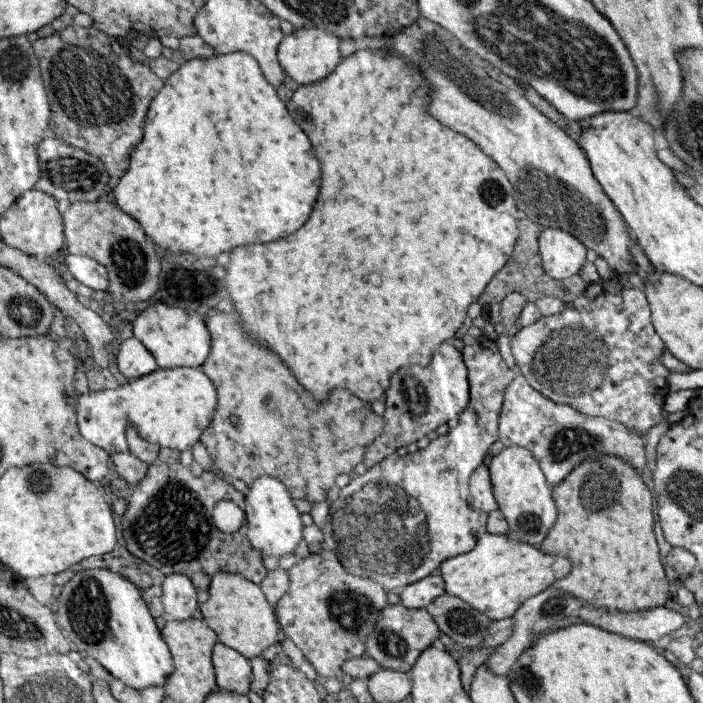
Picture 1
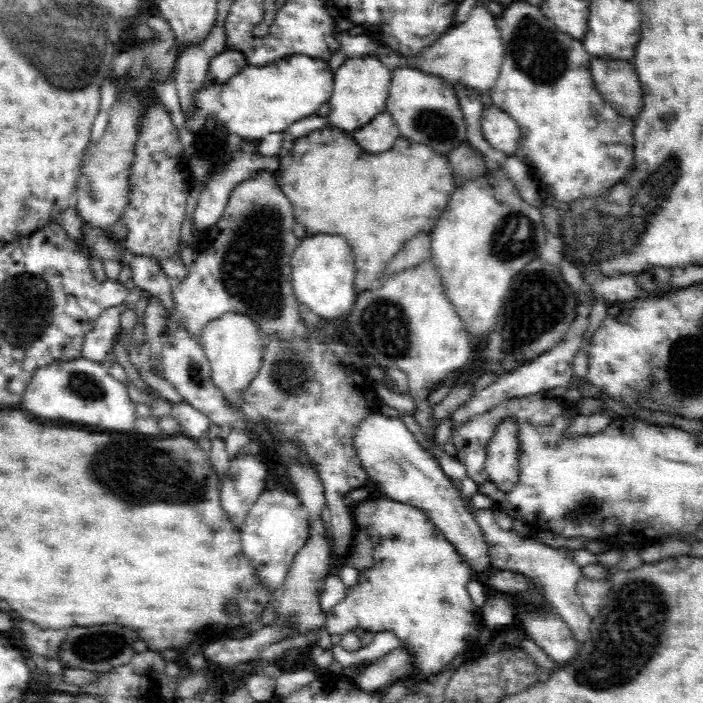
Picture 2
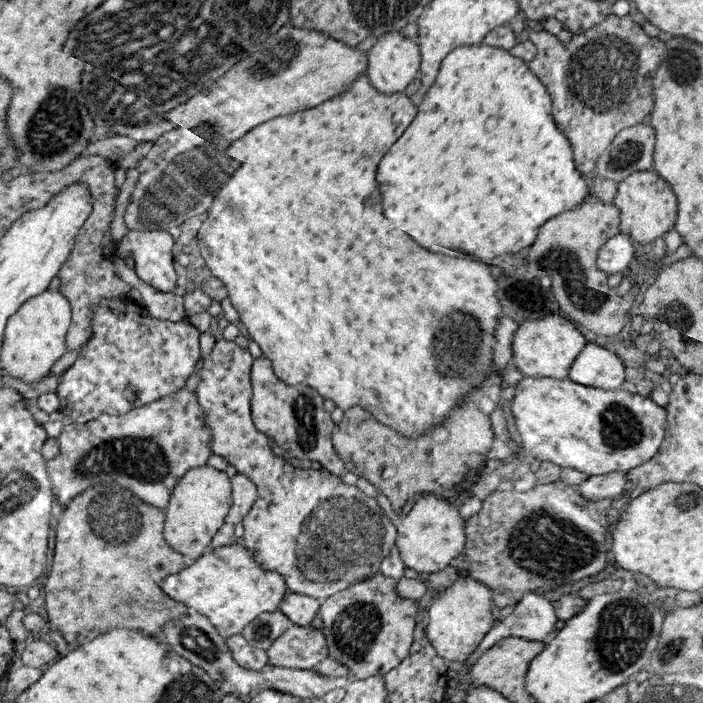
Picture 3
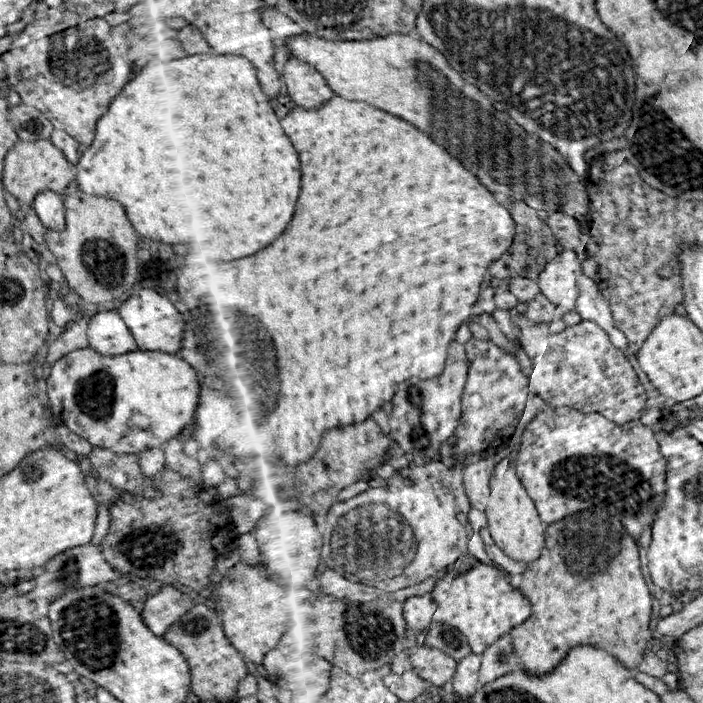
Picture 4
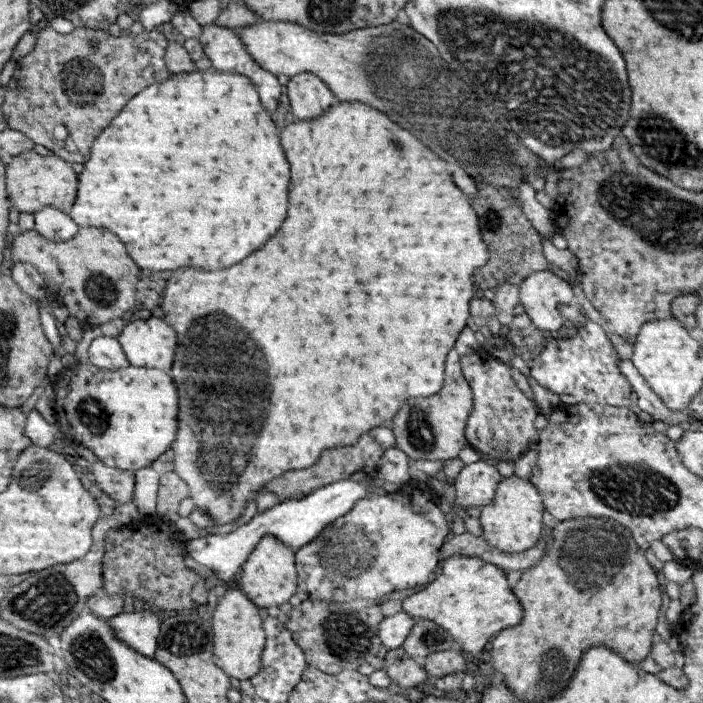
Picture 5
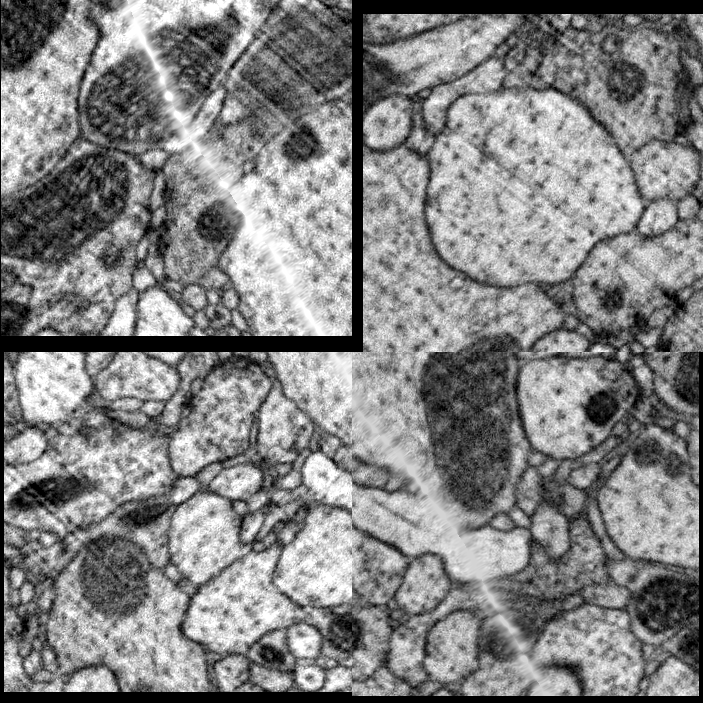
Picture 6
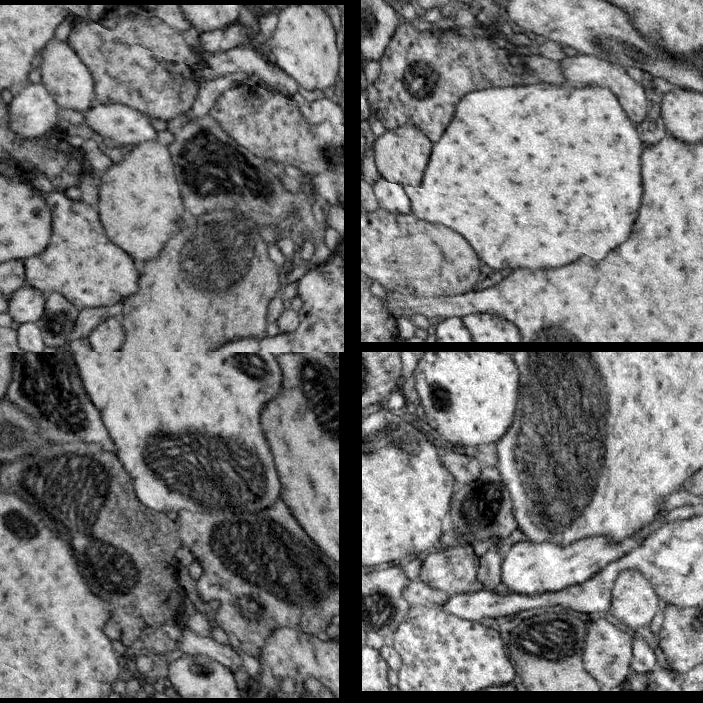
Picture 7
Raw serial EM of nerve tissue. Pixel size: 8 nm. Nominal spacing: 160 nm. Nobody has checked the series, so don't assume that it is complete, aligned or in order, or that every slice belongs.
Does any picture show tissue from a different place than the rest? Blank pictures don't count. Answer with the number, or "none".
2

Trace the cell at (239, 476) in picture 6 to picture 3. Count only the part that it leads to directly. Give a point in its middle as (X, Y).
(243, 491)

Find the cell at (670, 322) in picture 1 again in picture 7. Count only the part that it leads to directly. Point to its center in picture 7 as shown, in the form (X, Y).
(307, 45)

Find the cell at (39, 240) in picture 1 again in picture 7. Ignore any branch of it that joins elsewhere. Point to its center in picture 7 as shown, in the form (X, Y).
(401, 156)

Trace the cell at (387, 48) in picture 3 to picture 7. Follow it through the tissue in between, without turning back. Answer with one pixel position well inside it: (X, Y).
(690, 116)

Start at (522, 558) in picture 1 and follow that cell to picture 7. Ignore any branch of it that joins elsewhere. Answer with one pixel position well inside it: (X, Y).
(84, 264)

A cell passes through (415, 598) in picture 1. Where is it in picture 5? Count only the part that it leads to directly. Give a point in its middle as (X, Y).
(395, 627)

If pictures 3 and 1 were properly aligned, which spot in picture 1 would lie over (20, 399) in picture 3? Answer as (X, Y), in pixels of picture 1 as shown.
(689, 402)

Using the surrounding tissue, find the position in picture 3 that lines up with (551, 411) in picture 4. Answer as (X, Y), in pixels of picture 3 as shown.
(157, 406)

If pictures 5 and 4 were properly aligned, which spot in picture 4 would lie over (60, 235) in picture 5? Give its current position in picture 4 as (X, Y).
(55, 205)

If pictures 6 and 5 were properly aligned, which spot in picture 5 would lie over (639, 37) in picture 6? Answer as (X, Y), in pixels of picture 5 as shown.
(68, 40)

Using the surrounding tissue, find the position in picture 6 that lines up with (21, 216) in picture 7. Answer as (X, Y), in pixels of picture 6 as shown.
(312, 566)

